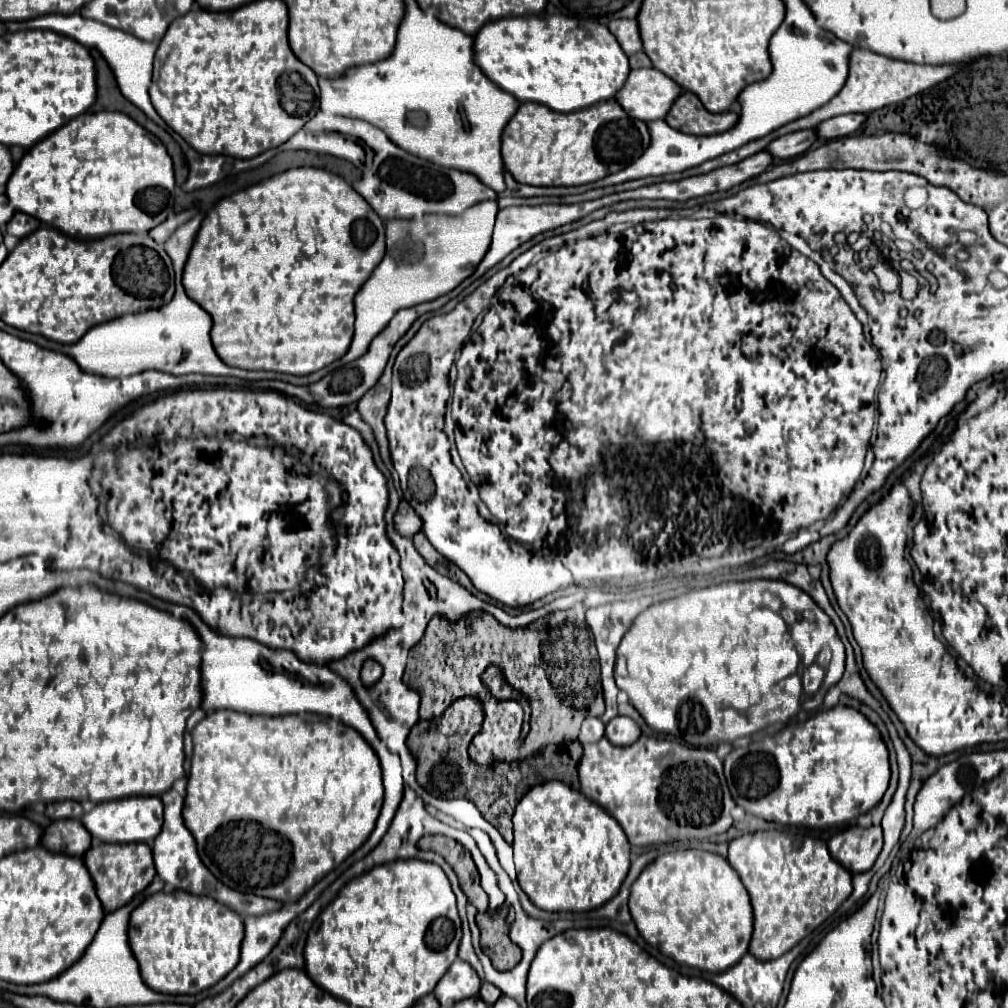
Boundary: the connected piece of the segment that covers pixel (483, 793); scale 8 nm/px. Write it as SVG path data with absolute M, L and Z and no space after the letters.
M459 699L439 719L419 721L407 737L407 747L417 761L417 783L427 793L433 793L435 797L443 797L443 799L457 799L457 797L469 799L471 803L477 805L481 815L487 817L509 843L513 843L511 817L521 797L533 785L551 779L563 781L577 791L579 789L577 763L571 761L569 751L563 745L563 751L555 747L551 759L531 757L525 761L499 763L499 767L479 767L469 759L467 747L481 729L481 715L483 715L483 707L481 703L477 703L477 699Z

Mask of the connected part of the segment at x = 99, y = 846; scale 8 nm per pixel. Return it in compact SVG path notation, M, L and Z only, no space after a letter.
M95 843L85 855L83 863L95 883L97 897L103 903L103 909L115 911L123 905L127 905L137 893L141 893L155 877L155 865L153 865L153 853L151 847L145 843L135 845L107 845L107 843Z

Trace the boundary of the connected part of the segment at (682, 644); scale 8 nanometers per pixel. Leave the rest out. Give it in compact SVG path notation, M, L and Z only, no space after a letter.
M753 579L753 581L741 581L741 583L733 581L733 583L705 587L689 595L681 595L675 599L651 605L649 609L639 613L639 617L631 623L629 631L623 635L619 643L617 661L615 661L615 683L621 691L627 693L633 707L639 711L639 715L645 719L645 723L653 731L681 737L689 745L695 745L695 747L715 747L719 743L733 743L743 737L751 737L753 733L761 731L767 725L787 723L799 711L819 709L827 689L841 679L843 667L845 667L845 647L835 631L835 625L825 615L825 611L811 597L807 597L807 593L803 593L799 587L793 587L785 581Z

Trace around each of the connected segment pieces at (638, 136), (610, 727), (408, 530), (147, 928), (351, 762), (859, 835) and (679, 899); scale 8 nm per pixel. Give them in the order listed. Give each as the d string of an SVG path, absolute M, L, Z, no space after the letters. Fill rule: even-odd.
M615 99L575 113L557 113L539 103L521 103L501 135L505 169L515 181L539 187L583 185L617 173L649 145L647 125L629 117Z
M615 717L605 727L605 737L613 745L621 745L621 747L635 743L639 739L639 735L641 735L641 729L629 717Z
M401 501L399 511L395 515L395 527L399 529L399 533L403 537L413 537L415 533L421 531L423 521L421 517L415 513L415 509L411 505L407 505L407 501Z
M155 893L149 895L139 907L131 911L129 917L129 947L139 963L141 979L159 993L167 995L197 995L199 991L213 987L223 979L239 961L239 947L243 941L243 921L233 909L219 905L211 897L195 897L191 893Z
M213 711L205 719L201 719L195 729L191 731L193 737L193 757L191 757L191 773L187 781L187 797L183 807L183 819L187 829L197 841L197 851L203 865L227 887L253 893L259 897L277 899L281 903L297 901L307 889L311 889L317 881L321 881L333 867L345 861L353 851L357 851L369 837L379 817L383 805L383 783L381 783L381 765L375 751L369 743L351 727L333 721L323 715L307 713L307 715L281 715L281 717L267 717L267 715L247 715L237 711Z
M853 827L829 839L831 857L849 873L865 873L873 867L883 849L881 827Z
M687 849L649 863L631 887L631 917L641 937L681 965L721 973L749 949L753 907L737 871L721 855Z

